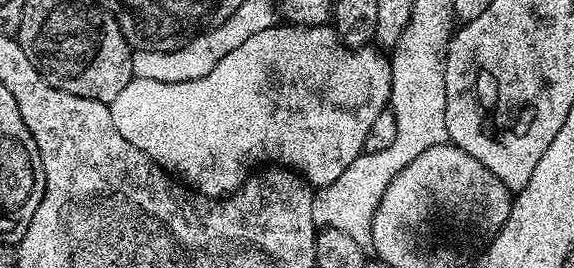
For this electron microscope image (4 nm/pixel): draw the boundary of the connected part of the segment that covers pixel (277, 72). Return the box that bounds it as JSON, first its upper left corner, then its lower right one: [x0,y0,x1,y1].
[109,26,391,198]

